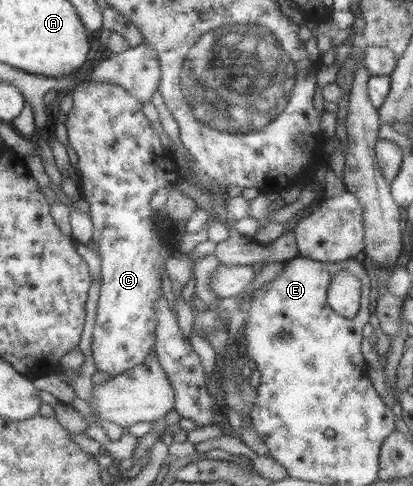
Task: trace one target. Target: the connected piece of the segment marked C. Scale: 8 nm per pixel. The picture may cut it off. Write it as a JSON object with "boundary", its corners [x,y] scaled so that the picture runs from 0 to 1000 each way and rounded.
{"boundary":[[[203,169],[191,173],[177,185],[179,200],[179,222],[167,235],[155,239],[157,257],[162,259],[165,272],[165,294],[179,305],[182,313],[191,321],[191,331],[184,346],[191,350],[199,374],[199,389],[203,407],[211,412],[218,424],[218,447],[230,463],[230,477],[225,494],[240,504],[237,519],[247,537],[247,558],[245,558],[245,599],[237,615],[235,630],[235,650],[230,658],[230,673],[223,685],[223,708],[220,726],[230,743],[230,751],[237,761],[274,770],[283,774],[286,770],[300,767],[310,761],[324,759],[329,753],[349,747],[363,730],[363,722],[375,722],[375,714],[383,702],[383,663],[387,656],[378,648],[378,617],[387,613],[392,605],[387,586],[392,586],[392,549],[402,560],[402,543],[407,541],[407,531],[392,531],[387,525],[390,506],[400,506],[402,512],[412,512],[414,519],[426,516],[431,508],[421,502],[419,479],[424,479],[421,459],[412,459],[407,447],[392,447],[385,434],[370,434],[363,430],[363,409],[373,405],[373,397],[385,389],[400,385],[421,385],[441,368],[438,348],[426,327],[419,323],[416,311],[404,302],[397,302],[397,294],[387,290],[387,278],[373,270],[373,261],[363,257],[363,245],[349,237],[344,228],[344,212],[324,193],[315,191],[312,185],[291,173],[278,173],[276,169]]]}

